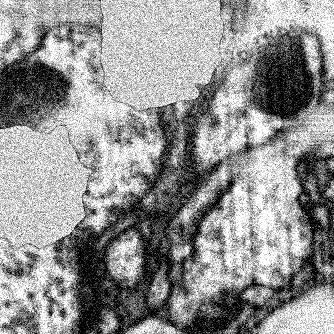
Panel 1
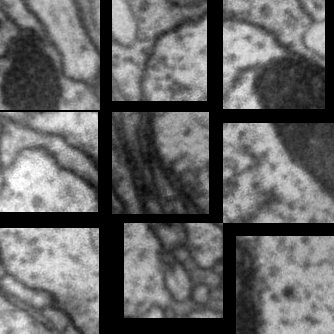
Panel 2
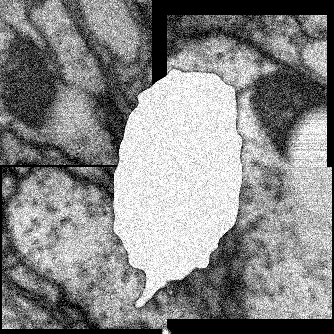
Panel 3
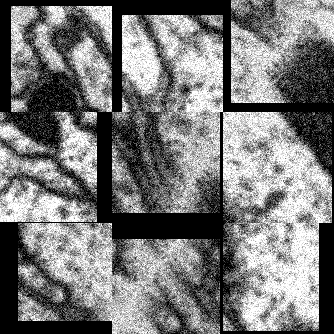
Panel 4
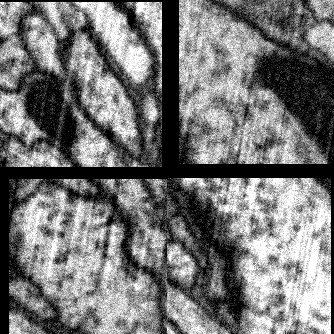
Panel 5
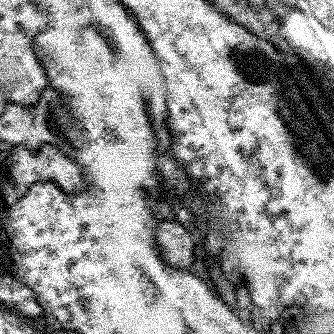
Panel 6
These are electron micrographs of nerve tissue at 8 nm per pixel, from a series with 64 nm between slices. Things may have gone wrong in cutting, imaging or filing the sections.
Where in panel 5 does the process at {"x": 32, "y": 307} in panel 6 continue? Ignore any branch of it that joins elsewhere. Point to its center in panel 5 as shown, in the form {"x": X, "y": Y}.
{"x": 26, "y": 294}

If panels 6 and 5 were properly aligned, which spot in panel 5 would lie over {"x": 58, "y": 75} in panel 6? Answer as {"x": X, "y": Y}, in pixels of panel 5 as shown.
{"x": 46, "y": 66}

